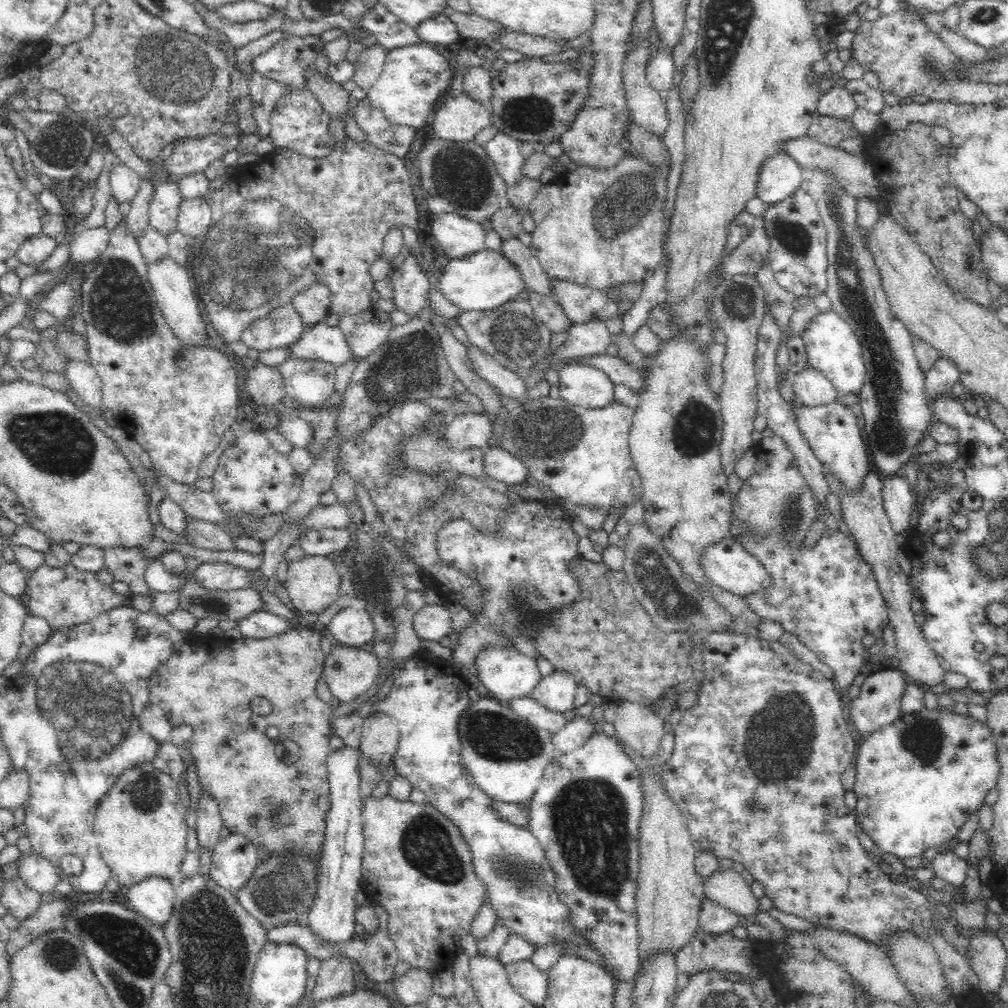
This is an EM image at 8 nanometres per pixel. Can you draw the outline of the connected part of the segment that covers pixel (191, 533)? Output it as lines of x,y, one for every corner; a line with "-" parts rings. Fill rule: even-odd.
189,516
189,524
186,530
192,546
196,546
201,549
207,549
211,551
236,551
236,546
233,542
233,538
226,533
221,526
212,522
206,522
202,520
192,519

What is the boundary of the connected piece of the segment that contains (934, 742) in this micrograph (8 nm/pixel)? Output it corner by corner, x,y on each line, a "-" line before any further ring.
938,707
934,710
922,708
922,710
909,715
901,714
892,724
883,726
877,731
871,732
862,742
856,754
856,781
854,785
854,793
858,801
854,808
856,813
856,820
864,829
864,832
870,836
873,842
888,854
894,854
898,858
912,858
913,856
920,856
927,848
931,846
938,846
946,842
956,834
958,830
964,826
964,823
984,804
985,798
990,791
996,789
997,778
999,775
999,764
997,761
997,748
993,737
993,732
987,724
978,722
971,714
966,717
955,713
952,710
946,710
946,707

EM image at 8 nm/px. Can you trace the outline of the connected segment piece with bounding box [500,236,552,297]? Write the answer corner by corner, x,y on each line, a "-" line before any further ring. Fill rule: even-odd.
516,237
505,239
500,245
501,252
506,256
522,273
524,284
530,290
552,297
552,285
550,278
544,272
539,260
530,252
529,247

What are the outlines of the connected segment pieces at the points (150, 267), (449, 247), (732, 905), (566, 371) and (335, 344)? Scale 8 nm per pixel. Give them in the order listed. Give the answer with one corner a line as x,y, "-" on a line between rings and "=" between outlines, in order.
166,255
162,260
147,264
148,280
151,282
156,303
166,318
170,329
174,335
180,339
182,345
206,346
210,343
211,328
206,324
201,316
198,307
198,294
194,286
194,279
188,275
186,267
174,261
170,255
=
454,213
434,215
432,234
450,259
485,248
485,230
482,225
462,215
=
739,868
718,871
703,883
708,899
736,913
745,921
760,911
758,898
741,877
=
568,363
558,373
560,397
570,404
592,408
604,407
615,401
615,384
592,365
=
325,321
304,328
302,336
288,347
290,356
321,360
336,367
355,358
342,330
336,326
328,326

